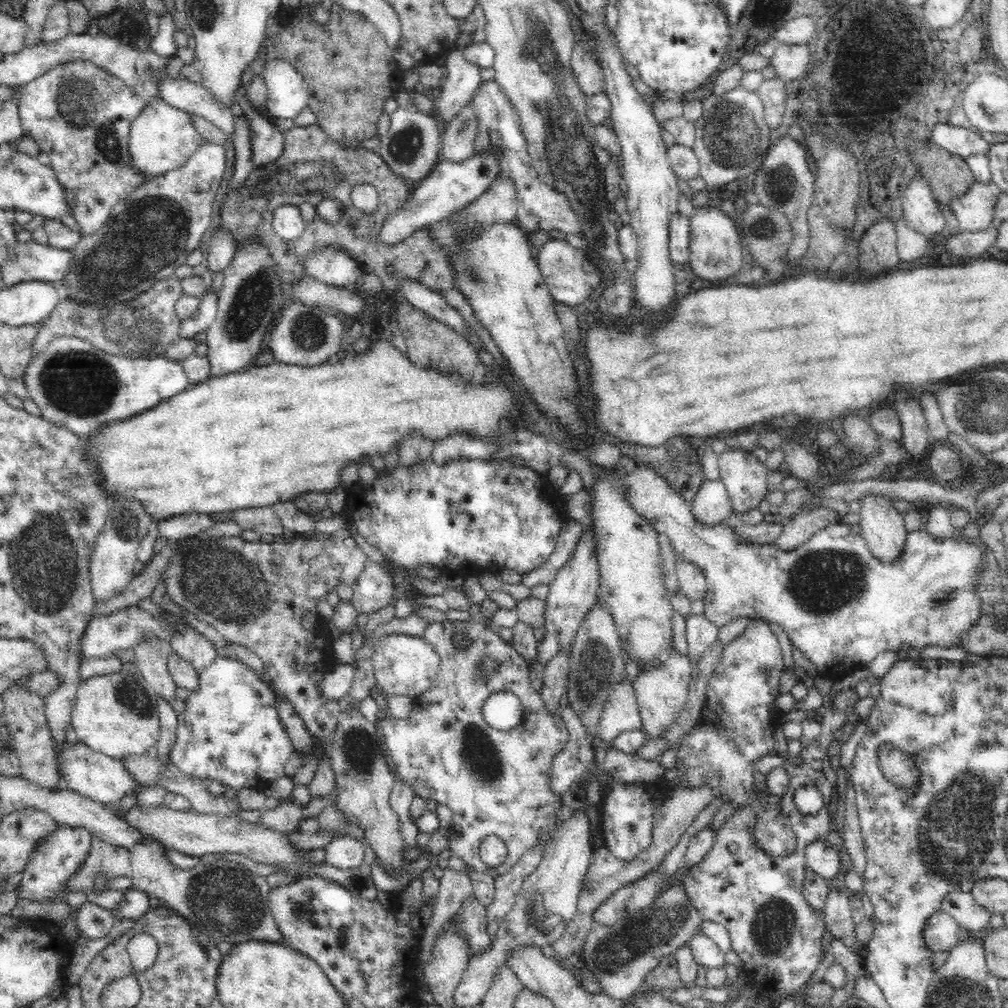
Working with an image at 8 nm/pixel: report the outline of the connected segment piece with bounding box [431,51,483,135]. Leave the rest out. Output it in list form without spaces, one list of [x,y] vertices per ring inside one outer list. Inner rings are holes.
[[[460,52],[446,56],[447,75],[444,76],[440,94],[435,98],[432,114],[438,122],[440,135],[447,133],[451,122],[470,103],[472,92],[483,83],[479,68],[464,61]]]

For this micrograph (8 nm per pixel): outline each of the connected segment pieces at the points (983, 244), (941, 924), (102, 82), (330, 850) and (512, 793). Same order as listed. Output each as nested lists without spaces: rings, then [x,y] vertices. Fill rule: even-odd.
[[[991,222],[976,231],[960,231],[950,237],[950,252],[956,256],[976,256],[982,254],[986,248],[994,247],[998,238],[998,224]]]
[[[937,911],[924,923],[921,931],[926,950],[935,952],[950,951],[957,945],[957,922],[950,916]]]
[[[88,61],[56,66],[21,87],[23,136],[32,138],[49,156],[49,166],[81,234],[96,232],[108,220],[112,206],[126,200],[143,183],[126,165],[126,146],[129,124],[145,104],[121,78]]]
[[[348,835],[334,836],[324,849],[325,862],[339,870],[358,868],[365,859],[365,844]]]
[[[447,618],[442,622],[426,622],[422,637],[434,647],[438,655],[439,668],[436,679],[432,680],[428,690],[416,696],[415,707],[408,719],[379,715],[376,725],[382,754],[394,776],[402,783],[408,784],[414,797],[434,799],[452,810],[449,849],[453,854],[461,857],[476,870],[489,873],[496,878],[510,871],[518,862],[520,854],[526,848],[530,848],[532,842],[536,842],[536,836],[542,828],[549,828],[552,833],[554,832],[558,823],[555,823],[553,811],[562,805],[562,802],[546,789],[546,776],[553,758],[567,745],[569,732],[563,720],[548,714],[544,709],[541,693],[530,685],[531,663],[514,649],[512,642],[501,638],[477,618],[468,622],[450,623]],[[482,654],[491,654],[502,662],[498,676],[491,678],[486,684],[476,683],[473,678],[476,658],[480,658]],[[504,691],[513,692],[522,703],[522,722],[510,731],[492,728],[485,721],[482,712],[483,704],[491,694]],[[490,835],[496,835],[506,843],[506,858],[497,866],[486,865],[479,853],[482,840]]]

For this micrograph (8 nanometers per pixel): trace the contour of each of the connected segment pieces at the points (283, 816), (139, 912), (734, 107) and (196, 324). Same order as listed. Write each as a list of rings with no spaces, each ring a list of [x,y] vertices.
[[[296,801],[280,802],[274,809],[262,810],[257,822],[268,830],[284,835],[296,829],[300,818],[302,818],[302,811]]]
[[[131,887],[124,890],[124,896],[120,898],[120,902],[109,910],[114,922],[122,922],[123,920],[134,920],[134,922],[143,919],[152,907],[152,897],[144,890]]]
[[[740,85],[722,94],[713,93],[701,102],[702,115],[693,122],[695,134],[691,149],[707,186],[724,185],[755,172],[771,144],[770,132],[762,118],[762,101],[755,91]]]
[[[212,291],[201,296],[201,303],[198,310],[190,318],[180,322],[178,332],[176,332],[176,340],[193,340],[196,334],[205,332],[216,316],[216,302],[217,295]]]

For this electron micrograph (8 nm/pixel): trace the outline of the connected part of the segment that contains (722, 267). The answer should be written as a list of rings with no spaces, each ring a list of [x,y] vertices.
[[[700,207],[691,216],[689,258],[692,272],[704,280],[722,280],[736,275],[743,266],[741,238],[737,227],[718,208]]]

